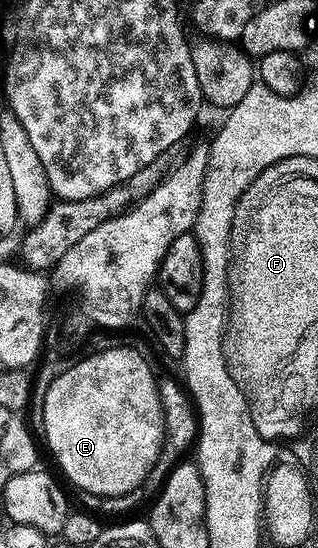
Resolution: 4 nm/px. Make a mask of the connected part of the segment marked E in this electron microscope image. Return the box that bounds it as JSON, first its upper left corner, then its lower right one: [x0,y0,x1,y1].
[40,345,166,498]

